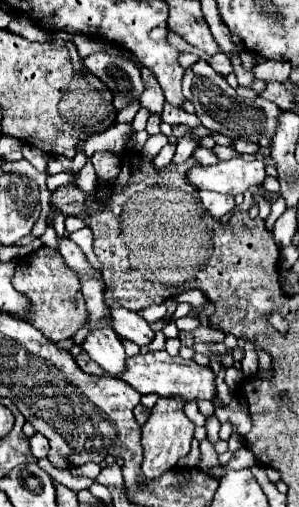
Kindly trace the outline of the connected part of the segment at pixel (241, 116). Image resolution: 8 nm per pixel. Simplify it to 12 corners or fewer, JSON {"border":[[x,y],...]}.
{"border":[[206,61],[188,67],[184,97],[204,127],[258,143],[278,105],[244,99]]}

